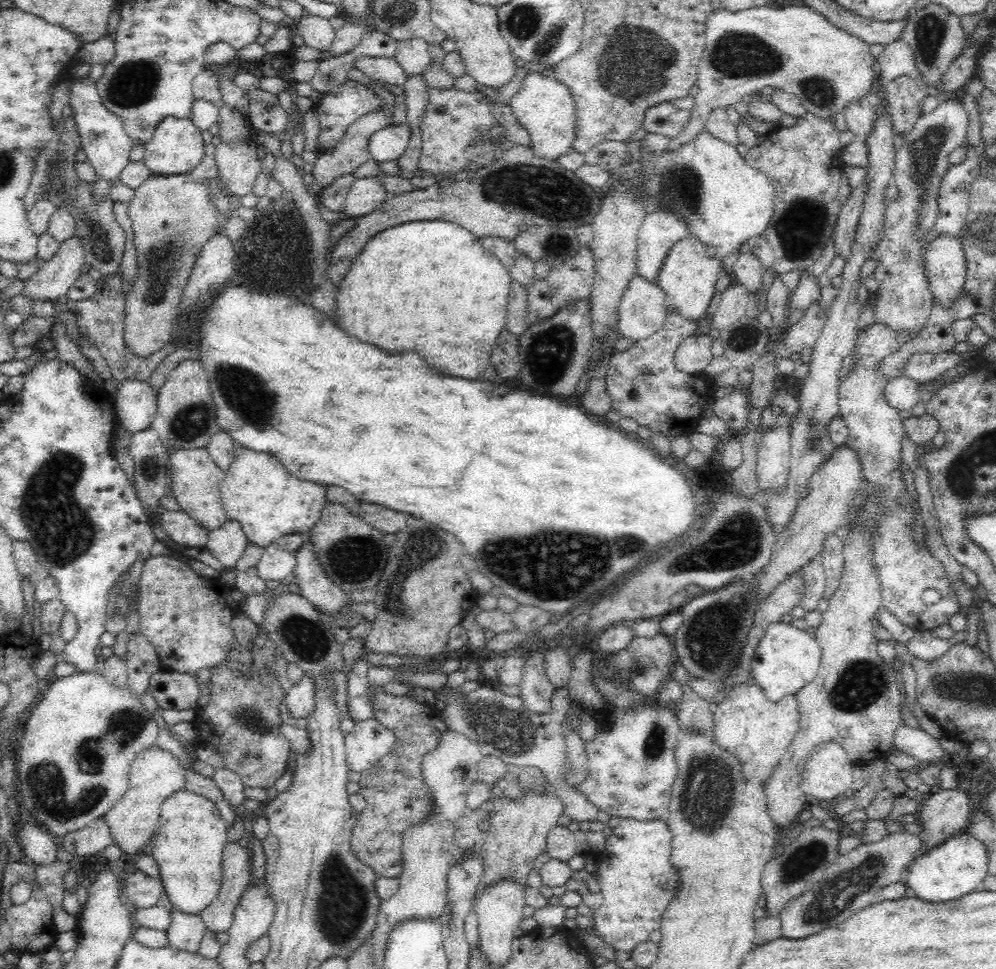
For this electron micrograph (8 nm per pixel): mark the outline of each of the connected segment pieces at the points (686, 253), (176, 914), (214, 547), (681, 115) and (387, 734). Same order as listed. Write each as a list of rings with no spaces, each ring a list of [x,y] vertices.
[[[694,235],[680,238],[665,254],[657,274],[657,283],[668,295],[671,310],[692,321],[705,316],[706,308],[715,294],[715,286],[719,279],[719,270],[723,262],[712,258],[707,253],[707,246]]]
[[[165,892],[160,898],[160,903],[172,911],[172,922],[166,928],[169,945],[176,950],[186,950],[190,953],[196,953],[207,930],[200,914],[186,914],[176,910],[169,902],[169,898]]]
[[[227,520],[220,528],[211,530],[205,553],[213,555],[225,570],[231,570],[235,569],[248,546],[248,539],[240,525]]]
[[[668,101],[646,110],[643,116],[643,129],[648,133],[660,134],[670,139],[676,138],[688,122],[690,111],[675,108]]]
[[[374,717],[356,722],[351,733],[345,736],[346,762],[349,770],[362,773],[374,764],[382,762],[394,741],[394,733]]]

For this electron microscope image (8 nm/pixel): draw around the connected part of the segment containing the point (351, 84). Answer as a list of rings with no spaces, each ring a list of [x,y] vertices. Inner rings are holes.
[[[350,79],[338,86],[314,107],[318,110],[320,135],[318,145],[335,148],[348,128],[362,116],[382,110],[382,102],[371,89]]]

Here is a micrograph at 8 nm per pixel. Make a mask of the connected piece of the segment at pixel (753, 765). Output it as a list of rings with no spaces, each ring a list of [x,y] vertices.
[[[753,681],[737,685],[726,693],[724,701],[713,707],[714,732],[716,744],[724,747],[728,752],[742,758],[744,762],[744,776],[766,780],[782,760],[787,746],[792,742],[799,730],[800,711],[795,694],[788,694],[780,701],[772,702],[766,697],[766,692]]]

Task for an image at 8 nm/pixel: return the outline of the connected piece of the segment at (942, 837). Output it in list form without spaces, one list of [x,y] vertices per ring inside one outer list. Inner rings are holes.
[[[960,784],[951,789],[940,789],[935,793],[931,792],[930,797],[924,802],[924,805],[919,807],[917,812],[918,823],[924,826],[925,829],[924,833],[920,835],[922,841],[924,841],[922,852],[925,853],[928,849],[948,840],[951,835],[958,834],[959,830],[970,821],[971,806],[968,792]]]

